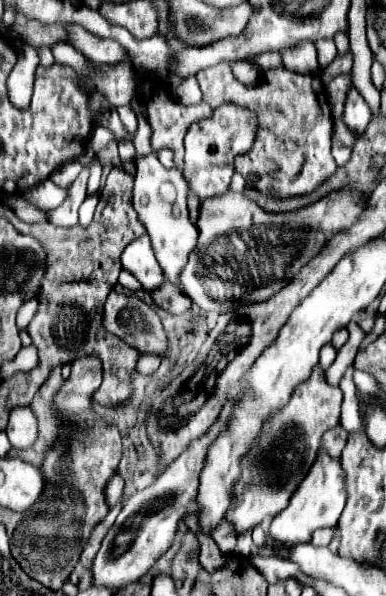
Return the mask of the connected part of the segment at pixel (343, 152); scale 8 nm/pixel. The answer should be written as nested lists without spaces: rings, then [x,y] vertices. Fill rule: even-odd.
[[[333,143],[333,157],[335,157],[337,165],[339,165],[339,167],[343,167],[343,165],[349,161],[349,157],[351,157],[351,149],[349,149],[349,147],[341,147],[341,145]]]

